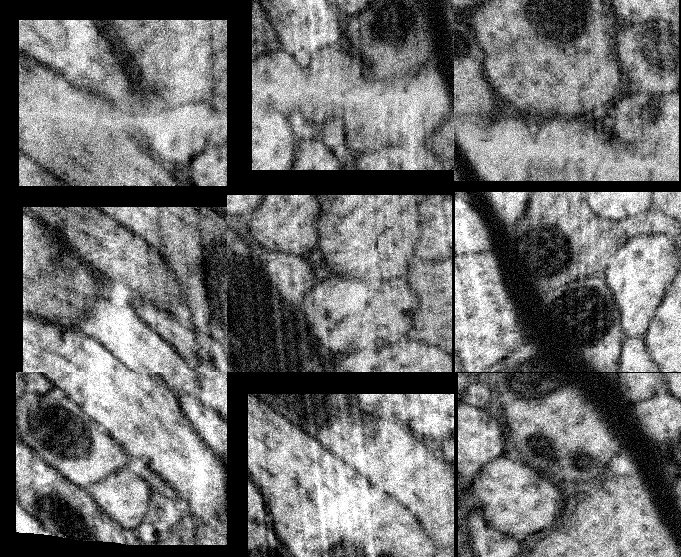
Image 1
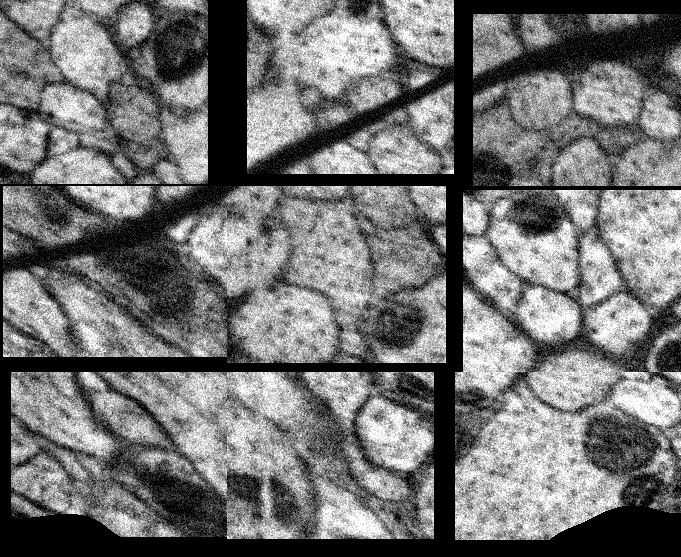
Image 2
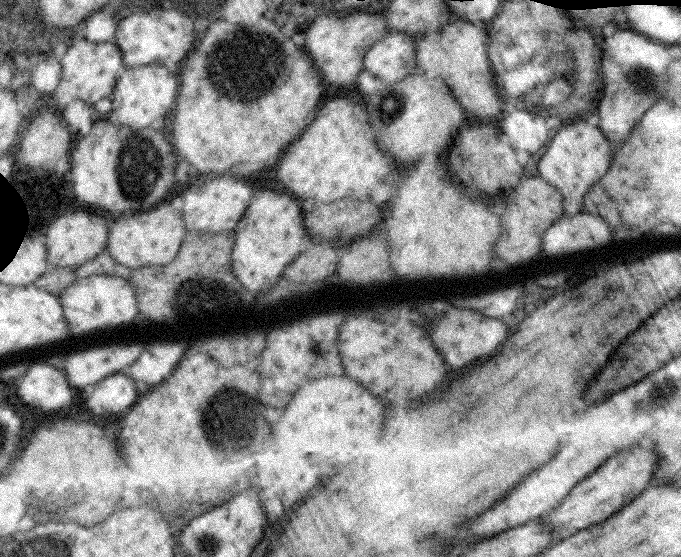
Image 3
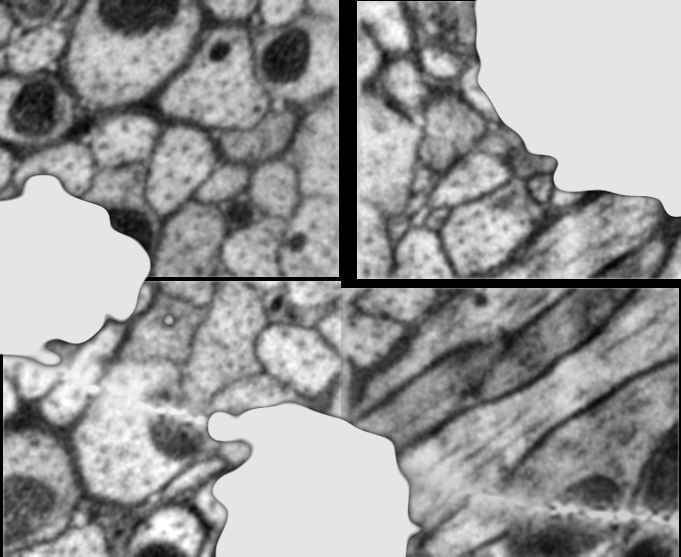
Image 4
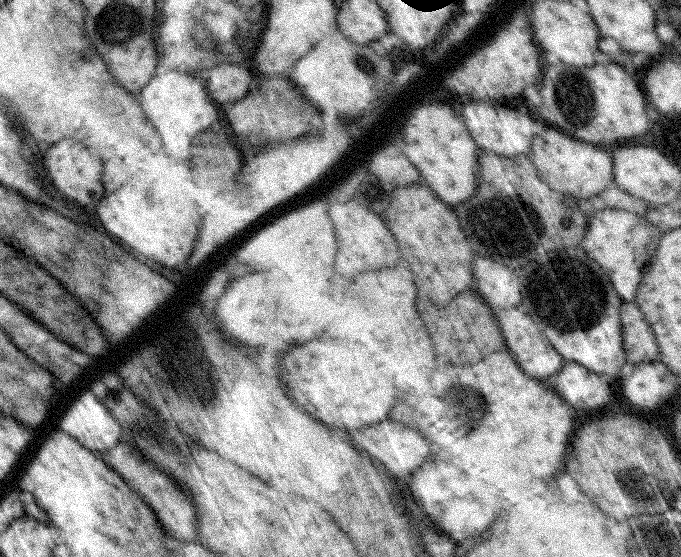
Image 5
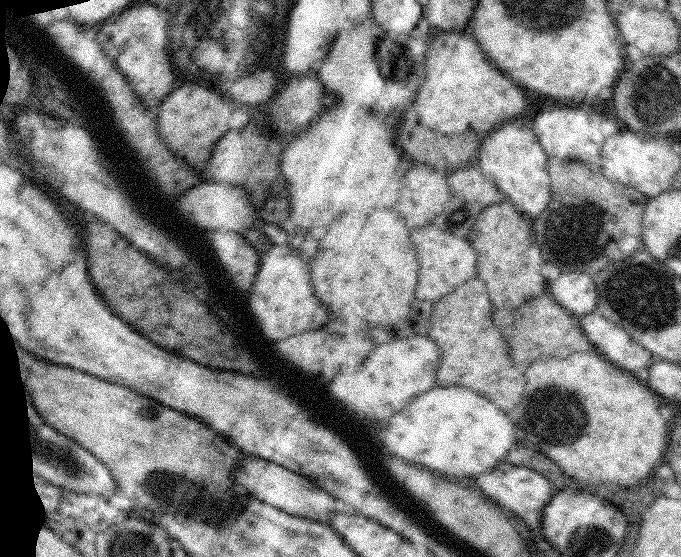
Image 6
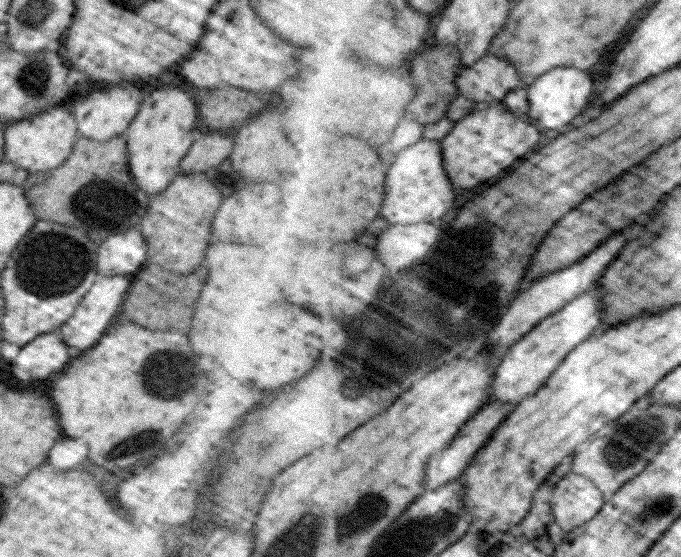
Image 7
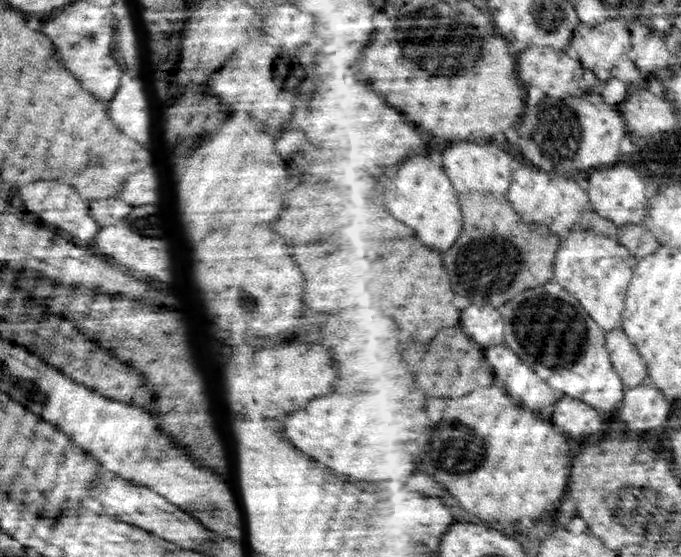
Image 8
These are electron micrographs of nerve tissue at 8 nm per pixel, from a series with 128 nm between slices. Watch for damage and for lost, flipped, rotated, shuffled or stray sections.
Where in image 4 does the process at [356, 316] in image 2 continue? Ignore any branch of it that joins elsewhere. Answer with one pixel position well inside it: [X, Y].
[224, 351]

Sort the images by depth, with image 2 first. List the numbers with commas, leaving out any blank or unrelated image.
2, 1, 7, 5, 3, 8, 6, 4

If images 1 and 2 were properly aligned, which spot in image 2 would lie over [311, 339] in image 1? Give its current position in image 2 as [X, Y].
[213, 280]

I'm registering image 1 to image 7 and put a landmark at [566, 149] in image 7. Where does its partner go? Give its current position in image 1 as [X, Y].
[158, 181]

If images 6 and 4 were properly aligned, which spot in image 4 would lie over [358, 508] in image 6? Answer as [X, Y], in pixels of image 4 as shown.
[431, 542]

